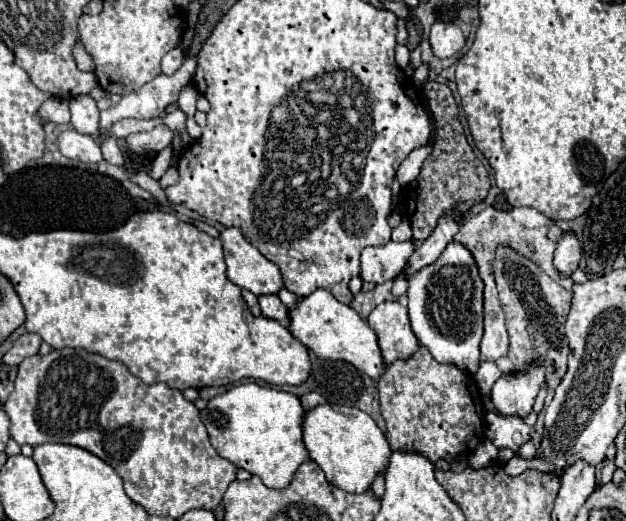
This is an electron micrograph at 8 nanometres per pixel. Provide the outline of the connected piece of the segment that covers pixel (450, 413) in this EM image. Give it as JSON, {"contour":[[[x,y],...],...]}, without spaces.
{"contour":[[[425,346],[407,360],[395,360],[379,378],[378,392],[393,450],[415,450],[431,462],[439,458],[451,462],[457,454],[473,452],[483,436],[483,400],[473,378],[453,364],[439,364]]]}

